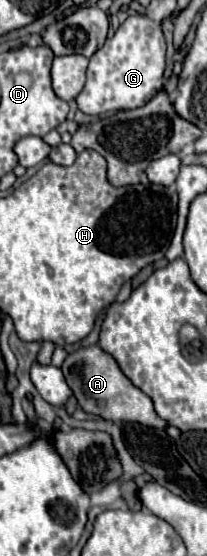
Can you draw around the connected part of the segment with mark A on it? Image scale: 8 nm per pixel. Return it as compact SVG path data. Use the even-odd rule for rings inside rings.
M98 344L78 348L76 352L68 354L68 358L62 364L62 372L68 380L74 398L78 400L78 406L84 412L98 414L100 418L110 422L138 422L148 428L168 428L168 422L156 414L152 398L146 396L140 388L136 388L120 370L114 356L104 352Z

